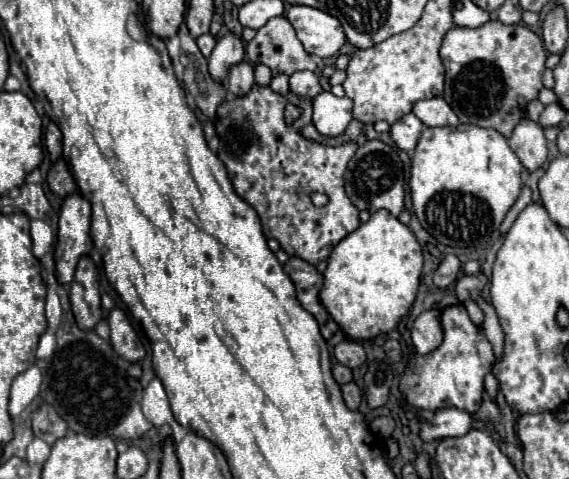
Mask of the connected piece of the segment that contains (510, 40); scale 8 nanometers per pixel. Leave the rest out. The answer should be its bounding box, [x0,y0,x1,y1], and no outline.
[440,21,544,137]

